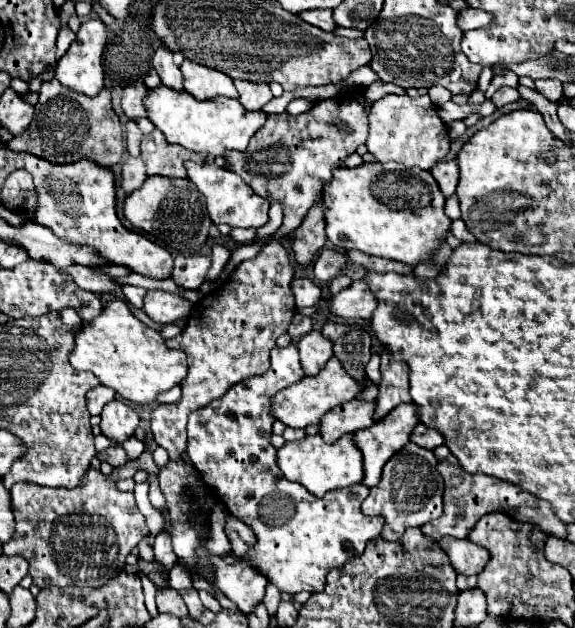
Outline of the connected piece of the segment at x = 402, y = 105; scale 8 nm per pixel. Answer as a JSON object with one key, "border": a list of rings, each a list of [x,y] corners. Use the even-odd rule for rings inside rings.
{"border":[[[386,95],[372,103],[368,115],[366,147],[380,163],[396,161],[404,167],[420,167],[430,171],[450,151],[450,137],[438,115],[438,107],[430,101],[428,95]]]}

